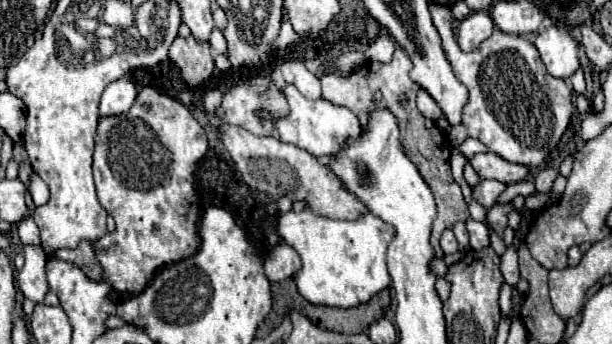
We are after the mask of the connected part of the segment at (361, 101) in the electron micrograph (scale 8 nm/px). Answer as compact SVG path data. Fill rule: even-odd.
M396 46L396 52L394 52L394 58L392 58L390 64L368 62L362 68L358 68L356 72L352 72L350 76L346 76L346 78L336 74L336 72L322 74L322 96L326 100L330 100L332 104L336 104L336 106L344 106L344 108L352 110L358 116L358 120L362 124L362 132L364 132L364 126L368 122L368 106L372 106L374 92L380 90L384 94L384 98L382 98L384 108L390 110L398 120L400 142L404 146L404 152L408 154L412 164L420 170L420 176L424 178L424 182L428 182L428 186L434 194L438 216L436 216L434 226L432 226L430 244L434 248L434 256L440 258L440 256L444 256L442 250L440 250L440 244L438 244L442 232L446 228L452 228L456 222L466 222L470 218L470 212L468 212L468 206L464 202L462 190L460 190L460 186L456 184L456 180L452 178L452 172L450 172L448 142L438 134L438 128L434 128L434 124L428 122L416 108L416 94L418 94L420 86L410 80L410 76L408 76L410 68L412 68L412 62L410 62L408 54L400 46ZM438 138L442 138L442 146L438 144Z

